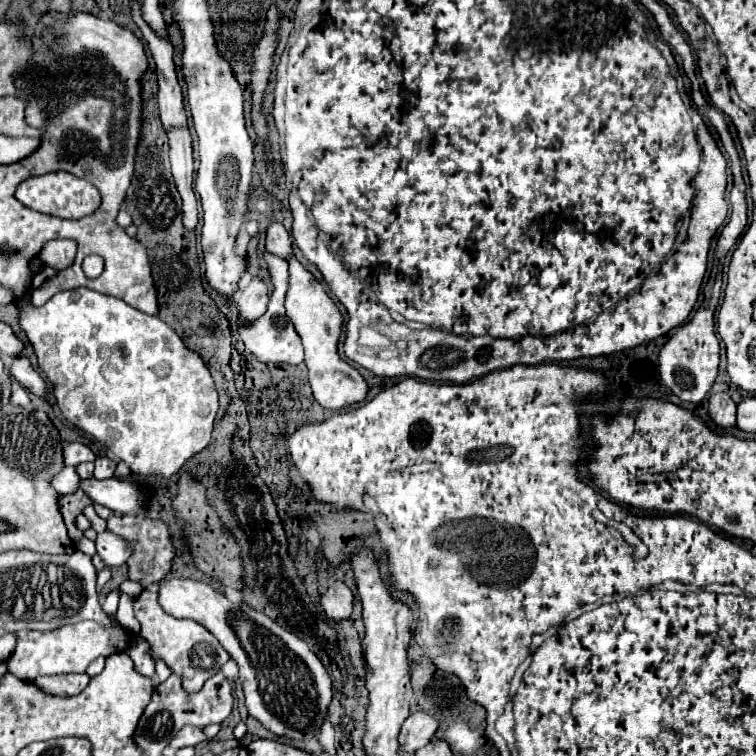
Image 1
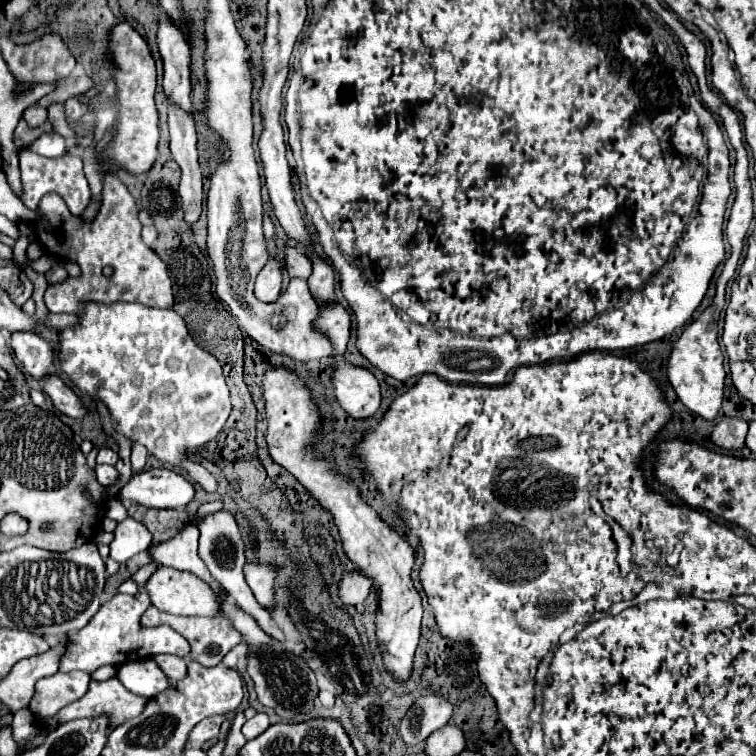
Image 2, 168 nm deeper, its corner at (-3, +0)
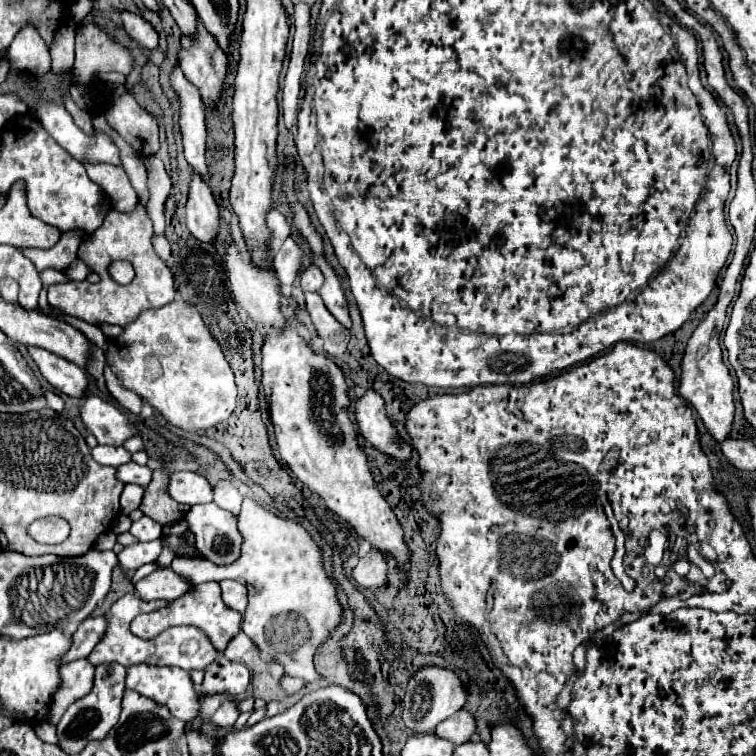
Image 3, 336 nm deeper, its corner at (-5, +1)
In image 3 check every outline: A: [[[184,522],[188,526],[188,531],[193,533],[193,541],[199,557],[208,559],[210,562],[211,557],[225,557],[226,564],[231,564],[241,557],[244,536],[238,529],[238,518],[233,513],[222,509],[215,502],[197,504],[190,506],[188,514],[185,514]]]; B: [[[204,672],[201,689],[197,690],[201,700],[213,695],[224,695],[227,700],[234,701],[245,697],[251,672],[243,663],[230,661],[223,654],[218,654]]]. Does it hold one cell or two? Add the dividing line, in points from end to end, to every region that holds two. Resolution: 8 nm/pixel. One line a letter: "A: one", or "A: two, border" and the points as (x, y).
A: one
B: one

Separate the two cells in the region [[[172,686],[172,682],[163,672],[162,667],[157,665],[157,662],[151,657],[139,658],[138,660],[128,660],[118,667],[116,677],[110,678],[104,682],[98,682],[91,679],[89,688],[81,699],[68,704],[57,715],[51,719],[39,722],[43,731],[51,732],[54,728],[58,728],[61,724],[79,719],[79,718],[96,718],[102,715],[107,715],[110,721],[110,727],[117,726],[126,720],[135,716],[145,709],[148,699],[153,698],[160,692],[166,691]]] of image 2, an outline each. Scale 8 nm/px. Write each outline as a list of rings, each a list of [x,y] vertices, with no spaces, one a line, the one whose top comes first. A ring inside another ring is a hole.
[[[151,657],[128,660],[118,667],[116,677],[129,692],[146,699],[151,699],[172,686],[162,667]]]
[[[113,677],[104,682],[98,682],[97,680],[91,679],[89,688],[81,699],[68,704],[66,708],[63,708],[57,715],[51,719],[39,722],[43,731],[46,733],[51,732],[54,728],[58,728],[61,724],[66,722],[79,719],[79,718],[96,718],[102,715],[107,715],[110,721],[110,727],[117,726],[126,720],[129,720],[135,716],[139,716],[139,713],[145,709],[148,699],[143,696],[136,696],[123,687],[121,681],[117,677]]]

